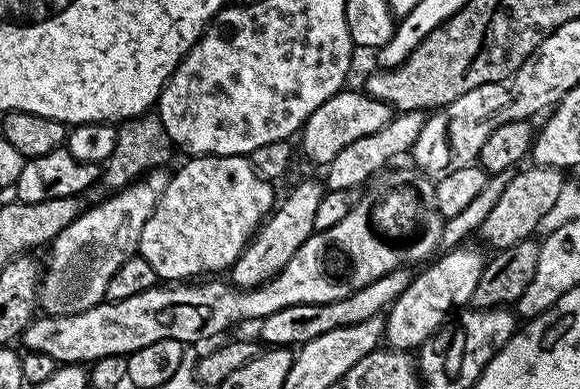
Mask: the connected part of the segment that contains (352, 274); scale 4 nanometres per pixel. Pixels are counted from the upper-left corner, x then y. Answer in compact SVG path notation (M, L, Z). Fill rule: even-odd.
M423 173L420 174L410 175L408 182L400 182L400 178L396 174L390 175L388 182L384 179L384 176L377 177L375 181L363 191L365 194L363 195L361 193L359 197L357 197L356 203L352 206L350 212L346 212L346 216L342 216L342 220L338 220L338 224L334 224L334 228L326 228L325 230L313 232L306 240L306 244L302 244L302 248L298 248L298 252L294 252L290 264L286 264L286 268L282 268L282 272L276 275L271 282L265 282L263 286L255 290L237 290L229 285L227 281L224 281L225 283L212 282L216 280L205 281L208 282L205 286L196 286L200 284L157 284L146 292L138 292L138 296L129 296L127 300L122 300L121 302L109 302L105 300L101 302L99 306L90 308L86 312L78 312L77 314L44 314L43 316L33 317L31 324L24 329L22 335L22 343L24 342L25 346L23 349L33 354L45 354L46 356L50 356L58 364L93 364L102 357L118 357L120 355L127 356L133 354L134 352L138 352L138 348L146 348L146 344L154 344L154 340L166 340L169 338L170 340L178 340L185 344L204 342L207 338L218 337L231 322L248 322L251 318L253 318L253 320L259 320L270 316L274 312L278 312L282 308L293 306L294 304L326 304L328 301L342 300L343 297L358 292L360 288L366 287L371 281L378 280L379 277L386 276L387 273L394 272L396 269L419 267L421 264L427 263L429 259L437 253L445 223L445 218L440 215L436 207L436 187L433 179L425 176Z

